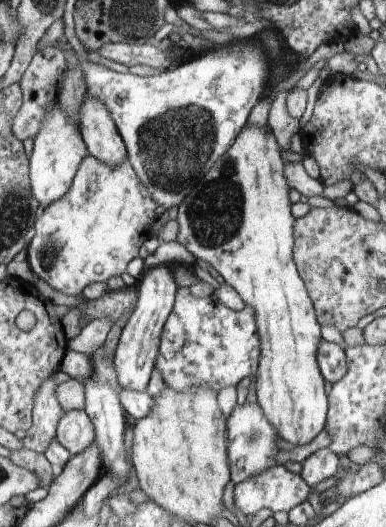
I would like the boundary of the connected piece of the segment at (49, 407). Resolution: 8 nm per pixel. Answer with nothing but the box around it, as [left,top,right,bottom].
[21,376,66,453]

